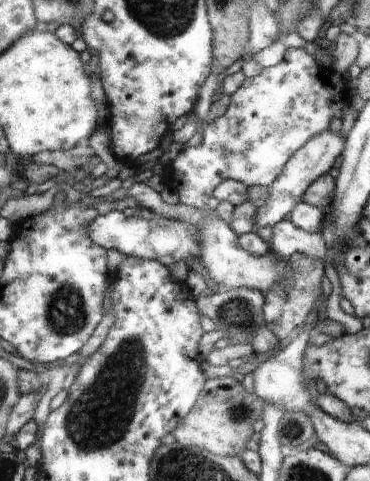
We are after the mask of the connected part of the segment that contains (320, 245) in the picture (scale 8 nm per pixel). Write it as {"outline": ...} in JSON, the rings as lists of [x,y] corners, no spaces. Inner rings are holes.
{"outline":[[[288,219],[273,226],[273,235],[268,241],[270,251],[279,259],[289,260],[294,253],[301,253],[311,259],[325,260],[327,245],[320,233],[307,233],[295,227]]]}

